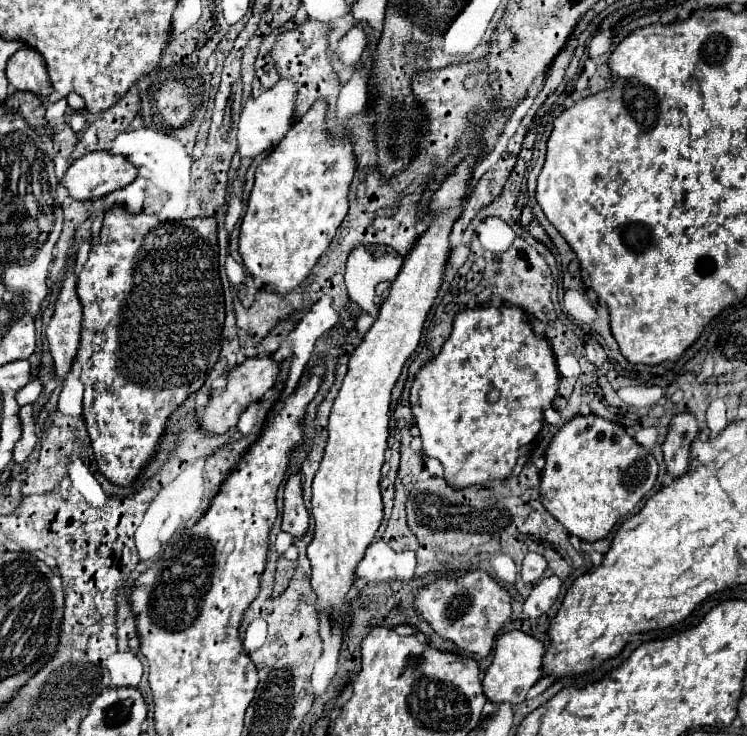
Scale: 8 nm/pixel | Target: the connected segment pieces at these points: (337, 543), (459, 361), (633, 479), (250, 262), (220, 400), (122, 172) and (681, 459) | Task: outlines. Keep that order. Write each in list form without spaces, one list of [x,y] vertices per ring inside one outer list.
[[[473,149],[471,155],[433,195],[429,209],[435,213],[435,219],[429,229],[419,235],[417,245],[393,281],[389,297],[383,301],[373,327],[351,353],[349,371],[329,415],[325,455],[313,479],[311,515],[315,519],[315,533],[307,547],[307,557],[313,569],[311,587],[317,595],[315,609],[331,621],[339,621],[343,635],[353,625],[353,609],[347,593],[355,583],[357,565],[361,563],[365,549],[371,545],[383,519],[379,481],[389,439],[391,389],[399,379],[405,361],[417,349],[423,321],[437,297],[449,257],[447,249],[451,227],[457,221],[459,207],[465,199],[465,189],[471,179],[471,165],[475,163],[477,153],[479,151]]]
[[[475,307],[455,317],[453,331],[441,353],[419,369],[411,387],[411,409],[421,431],[423,451],[441,461],[445,481],[451,487],[485,485],[491,479],[507,479],[517,465],[519,449],[541,431],[543,413],[551,407],[559,389],[555,355],[545,337],[535,335],[527,315],[519,307]]]
[[[577,415],[557,431],[547,449],[545,469],[541,471],[541,503],[571,535],[581,541],[599,541],[651,491],[657,471],[655,457],[627,435],[621,425],[597,415]]]
[[[317,101],[299,121],[293,123],[283,141],[269,153],[269,157],[261,161],[255,171],[255,185],[241,223],[239,253],[251,277],[255,277],[263,289],[273,289],[273,293],[291,293],[305,281],[317,259],[327,251],[349,209],[347,191],[357,165],[347,139],[329,139],[323,123],[325,111],[327,105]]]
[[[249,357],[245,359],[241,365],[237,365],[231,373],[229,373],[229,383],[225,389],[215,389],[207,407],[205,407],[205,413],[201,415],[199,423],[205,431],[209,433],[225,433],[227,429],[235,427],[237,421],[239,421],[239,415],[255,401],[259,401],[267,391],[273,389],[275,385],[275,379],[279,375],[279,363],[273,359],[273,357]]]
[[[109,151],[87,153],[73,161],[65,171],[61,185],[73,199],[101,199],[103,195],[129,185],[137,175],[137,169],[121,157]]]
[[[679,413],[673,417],[669,425],[667,439],[663,443],[663,457],[667,465],[667,473],[671,477],[685,475],[689,465],[689,447],[697,437],[697,419],[689,413]]]

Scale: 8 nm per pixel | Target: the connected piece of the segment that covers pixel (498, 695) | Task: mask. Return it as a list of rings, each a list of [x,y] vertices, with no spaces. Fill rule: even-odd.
[[[509,631],[503,633],[493,651],[493,661],[483,677],[483,691],[489,701],[493,703],[521,703],[525,701],[527,691],[539,681],[541,677],[541,657],[545,647],[541,641],[533,639],[523,631]]]

